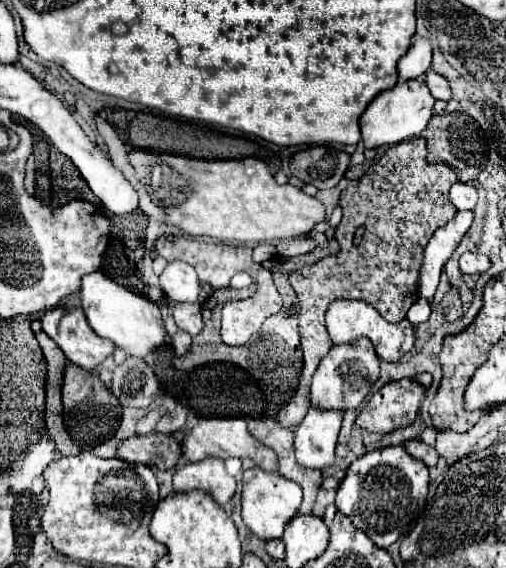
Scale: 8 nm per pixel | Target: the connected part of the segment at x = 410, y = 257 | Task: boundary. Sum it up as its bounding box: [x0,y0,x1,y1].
[274,138,456,426]

